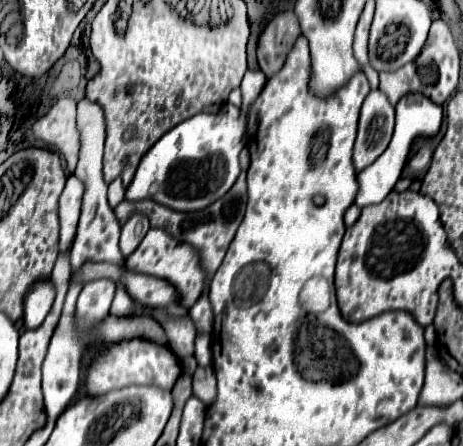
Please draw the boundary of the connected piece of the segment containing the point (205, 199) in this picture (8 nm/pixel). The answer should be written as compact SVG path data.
M247 71L245 77L243 77L243 83L241 83L241 95L243 95L241 107L235 107L235 105L227 103L215 115L199 113L199 115L193 115L191 119L185 119L183 123L179 123L171 131L167 131L141 159L139 169L135 173L133 183L127 189L125 199L155 199L155 201L167 199L169 209L199 211L199 209L209 207L219 197L223 197L231 189L231 185L235 183L235 179L239 175L239 153L247 143L247 113L249 113L251 103L261 93L261 87L265 85L265 79L267 77L261 71Z

